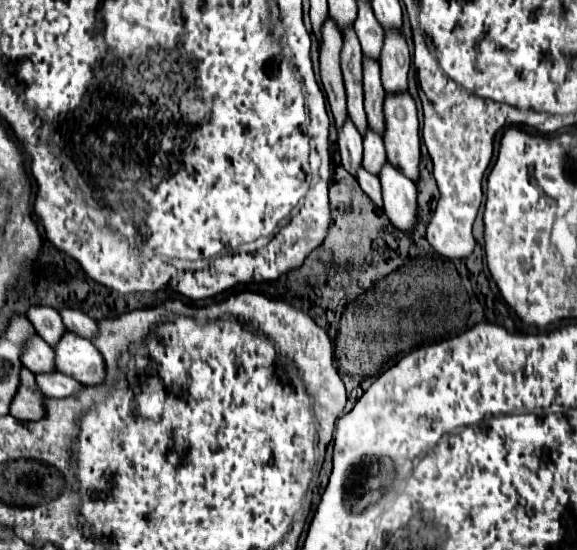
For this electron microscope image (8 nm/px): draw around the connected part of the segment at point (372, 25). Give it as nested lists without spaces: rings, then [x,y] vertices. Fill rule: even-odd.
[[[358,2],[358,18],[354,22],[354,28],[362,44],[364,56],[372,56],[378,62],[380,48],[384,46],[384,30],[380,28],[368,2]]]

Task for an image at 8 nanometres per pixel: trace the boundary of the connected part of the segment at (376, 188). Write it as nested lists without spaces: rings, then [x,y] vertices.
[[[364,168],[358,170],[358,184],[364,190],[364,194],[376,204],[376,208],[382,208],[382,196],[380,196],[380,180],[372,174],[368,174]]]

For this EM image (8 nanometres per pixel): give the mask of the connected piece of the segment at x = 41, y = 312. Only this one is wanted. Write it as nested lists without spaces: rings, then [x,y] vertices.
[[[36,306],[28,310],[28,320],[34,324],[36,332],[48,342],[56,344],[60,336],[64,336],[64,322],[60,320],[60,314],[54,308],[48,306]]]

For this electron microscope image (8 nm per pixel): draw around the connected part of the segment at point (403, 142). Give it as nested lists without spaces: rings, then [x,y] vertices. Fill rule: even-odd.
[[[408,92],[386,94],[384,102],[386,134],[384,144],[388,162],[400,168],[412,182],[420,180],[420,124],[416,104]]]

